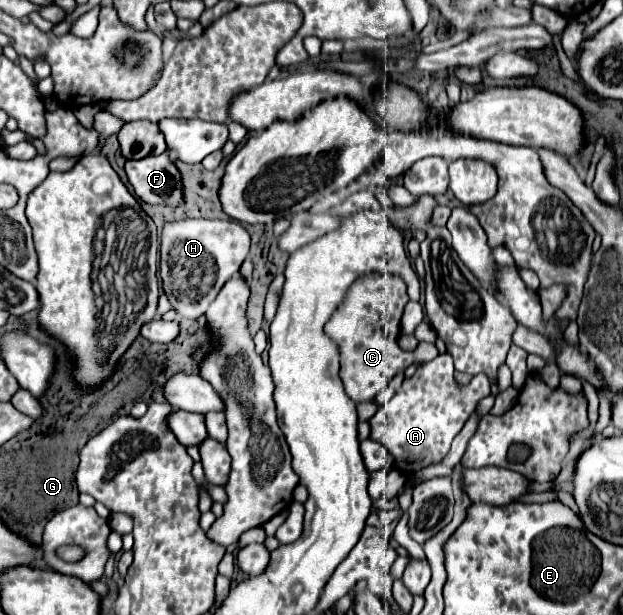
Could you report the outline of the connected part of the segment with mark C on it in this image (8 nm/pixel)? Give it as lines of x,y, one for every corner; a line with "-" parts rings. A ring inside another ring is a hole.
367,274
349,288
341,310
337,310
327,322
325,332
339,346
339,374
351,400
361,402
365,398
375,398
399,370
405,370
413,362
429,362
437,358
439,352
433,342
419,342
413,352
405,352
399,348
397,338
401,333
400,322
407,300
407,286
405,282
401,282
401,278

